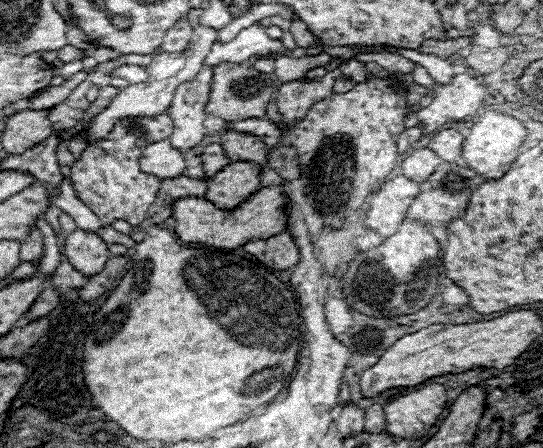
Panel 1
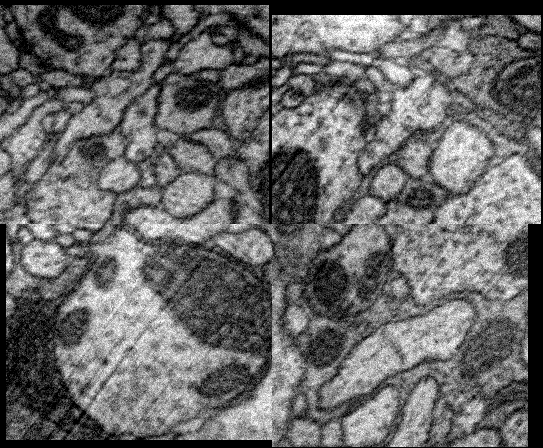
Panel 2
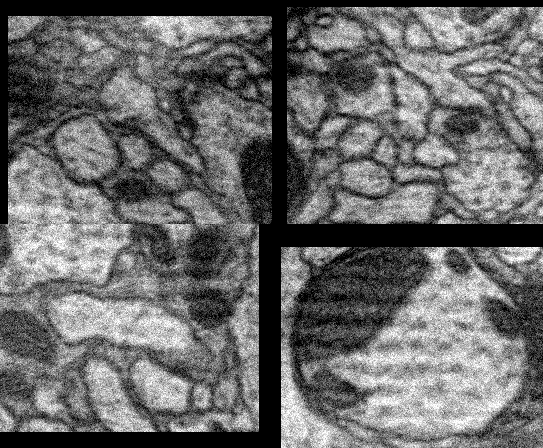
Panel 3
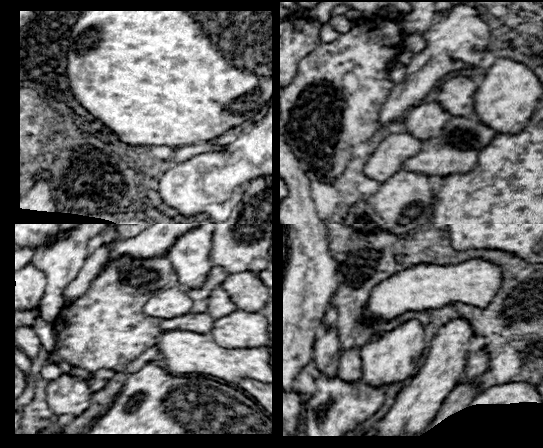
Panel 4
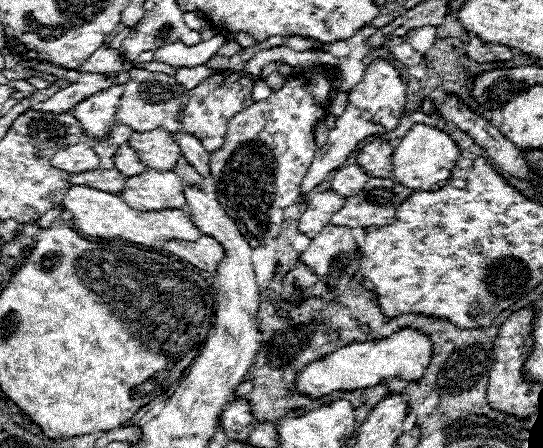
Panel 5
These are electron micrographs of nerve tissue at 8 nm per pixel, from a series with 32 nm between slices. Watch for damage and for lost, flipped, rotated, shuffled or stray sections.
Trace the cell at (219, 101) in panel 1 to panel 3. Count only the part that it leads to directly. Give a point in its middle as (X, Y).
(362, 88)

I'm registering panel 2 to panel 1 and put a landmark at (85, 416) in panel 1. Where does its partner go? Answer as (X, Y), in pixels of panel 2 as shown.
(70, 413)

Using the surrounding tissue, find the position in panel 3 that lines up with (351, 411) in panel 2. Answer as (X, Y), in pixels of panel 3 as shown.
(181, 378)

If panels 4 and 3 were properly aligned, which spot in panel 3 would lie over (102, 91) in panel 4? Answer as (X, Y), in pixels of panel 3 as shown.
(501, 379)

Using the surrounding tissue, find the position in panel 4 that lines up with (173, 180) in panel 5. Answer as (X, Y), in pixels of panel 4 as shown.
(259, 321)

